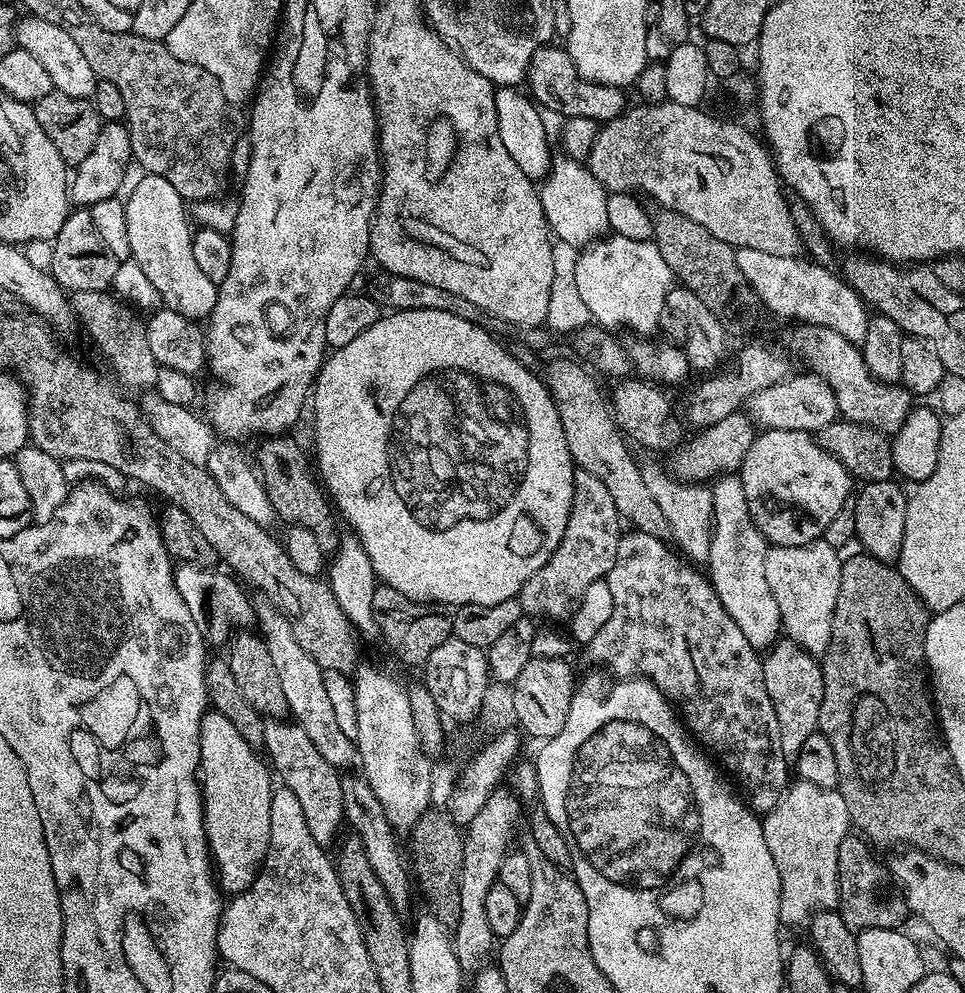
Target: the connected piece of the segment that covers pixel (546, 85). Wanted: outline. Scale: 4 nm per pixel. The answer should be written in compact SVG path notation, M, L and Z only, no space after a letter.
M545 46L540 48L532 59L532 66L526 77L530 95L539 107L549 107L560 111L566 118L590 118L597 122L607 122L618 118L626 110L624 104L624 88L615 88L609 84L595 84L582 78L576 72L574 62L570 58L567 47Z

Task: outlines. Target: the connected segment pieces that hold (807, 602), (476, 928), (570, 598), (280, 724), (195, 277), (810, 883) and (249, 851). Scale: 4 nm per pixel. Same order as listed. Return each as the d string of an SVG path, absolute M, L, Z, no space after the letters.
M823 538L802 546L772 546L766 554L766 583L778 602L783 635L817 658L830 646L841 563L841 553Z
M500 786L489 795L489 800L464 832L464 853L462 854L462 918L454 930L454 947L460 963L460 971L475 974L485 967L488 943L494 940L490 922L486 922L486 894L490 886L497 883L500 864L510 852L508 843L516 832L520 820L520 804L512 792Z
M583 470L575 476L574 498L570 518L558 550L542 569L523 586L518 597L521 611L530 618L571 619L591 583L605 579L617 560L617 547L622 535L621 519L614 498L594 475Z
M274 718L265 723L264 750L266 756L268 752L267 759L283 787L290 789L301 803L306 824L310 827L314 840L325 848L329 847L340 824L343 825L344 822L339 771L326 762L304 728L288 720Z
M147 174L126 196L126 230L130 237L131 259L136 260L146 277L160 295L160 303L165 308L182 314L188 320L204 322L211 317L216 301L218 286L198 266L193 244L194 230L188 225L188 212L184 197L166 182Z
M797 779L781 796L780 801L766 813L762 823L766 846L770 846L774 866L778 866L781 925L807 925L815 913L835 909L840 902L838 846L842 846L844 839L850 835L850 821L842 794L836 788L819 788L810 782Z
M209 710L204 714L204 722L200 725L200 766L198 769L198 779L200 781L200 791L202 793L202 803L204 805L204 835L208 838L208 847L210 849L211 859L214 861L215 871L218 873L218 884L225 893L239 894L245 892L251 884L256 881L260 868L264 865L264 859L268 853L270 846L270 802L274 791L273 773L270 771L269 765L262 759L261 753L250 746L250 742L246 742L246 738L242 738L242 734L238 734L238 730L234 730L234 726L230 723L221 712Z

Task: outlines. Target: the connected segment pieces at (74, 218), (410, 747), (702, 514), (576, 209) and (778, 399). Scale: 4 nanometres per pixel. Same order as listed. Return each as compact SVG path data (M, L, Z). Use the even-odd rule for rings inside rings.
M77 207L69 211L66 222L62 222L62 230L58 230L50 248L52 248L52 265L50 265L52 277L69 293L82 290L106 292L113 287L120 261L114 258L114 254L110 254L106 242L98 238L98 230L94 230L94 218L87 207Z
M362 664L354 672L354 706L358 706L358 734L354 737L354 743L358 764L364 767L362 775L370 782L370 790L374 790L393 829L400 834L407 833L433 803L433 761L420 745L414 730L405 685L400 685L390 673L383 672L376 664Z
M640 464L642 482L646 482L651 496L658 502L666 522L670 522L671 539L676 540L675 547L689 561L697 565L707 565L710 558L710 542L712 541L712 489L700 482L677 480L671 471L660 464Z
M565 154L552 161L548 177L540 188L540 201L546 214L549 231L559 240L577 248L585 247L603 237L608 227L606 202L609 193L581 162Z
M789 375L774 386L749 397L746 403L746 414L757 429L767 430L802 430L803 432L817 433L828 424L838 419L836 411L836 392L821 376Z

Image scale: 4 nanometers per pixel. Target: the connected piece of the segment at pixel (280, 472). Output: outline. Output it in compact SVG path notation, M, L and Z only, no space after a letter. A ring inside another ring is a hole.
M292 434L266 436L259 441L260 449L254 455L258 475L264 481L264 489L272 503L272 511L285 520L285 525L306 526L318 538L318 546L326 554L335 553L340 545L341 529L336 529L333 505L314 471L313 461L304 453L304 448ZM309 458L309 461L308 461Z

